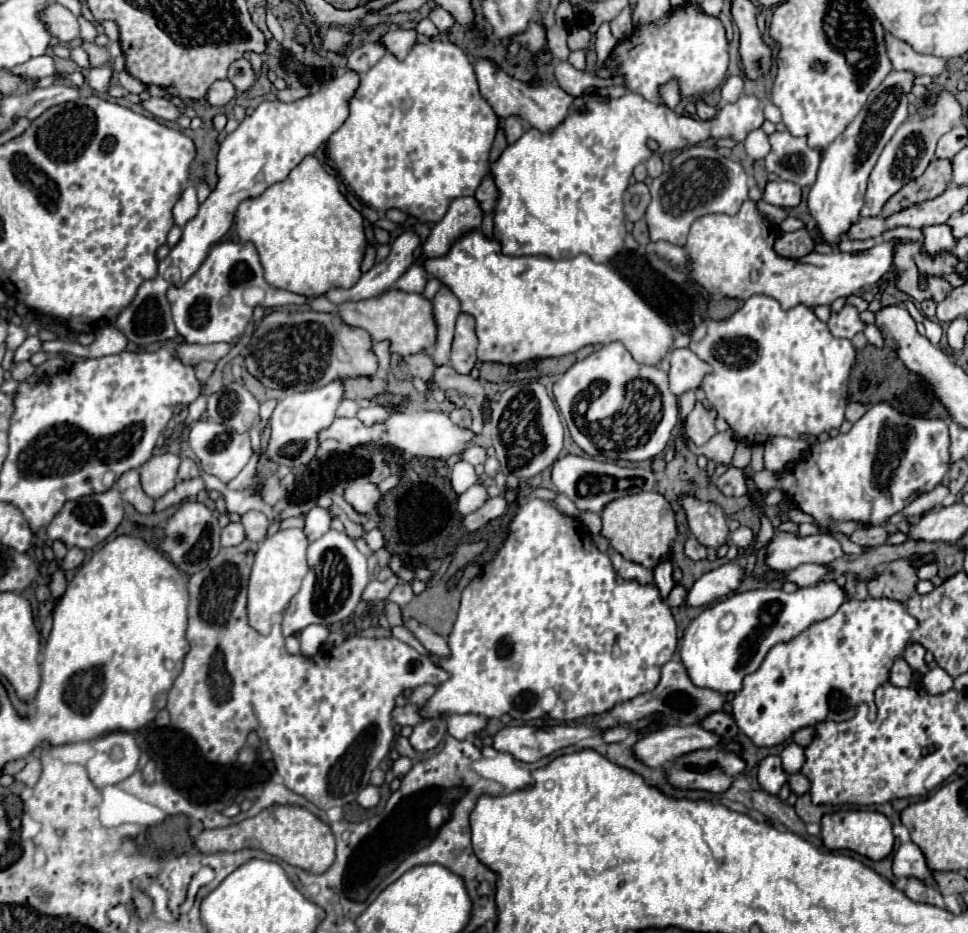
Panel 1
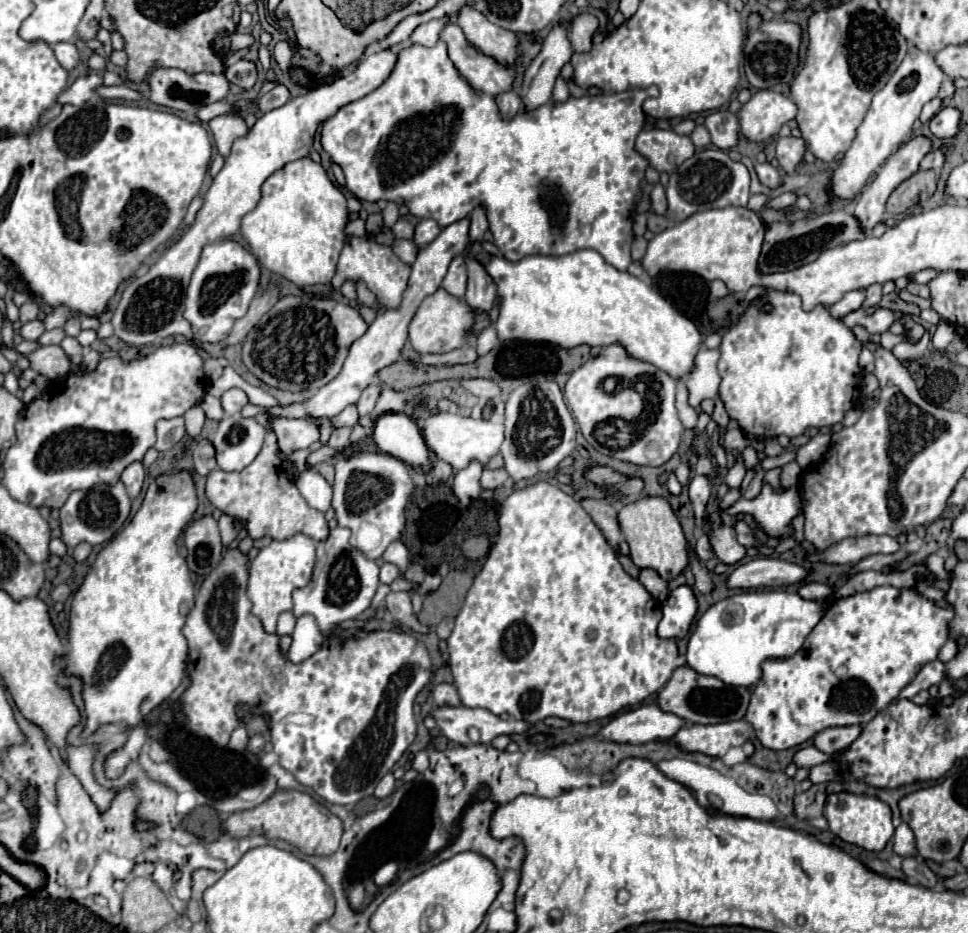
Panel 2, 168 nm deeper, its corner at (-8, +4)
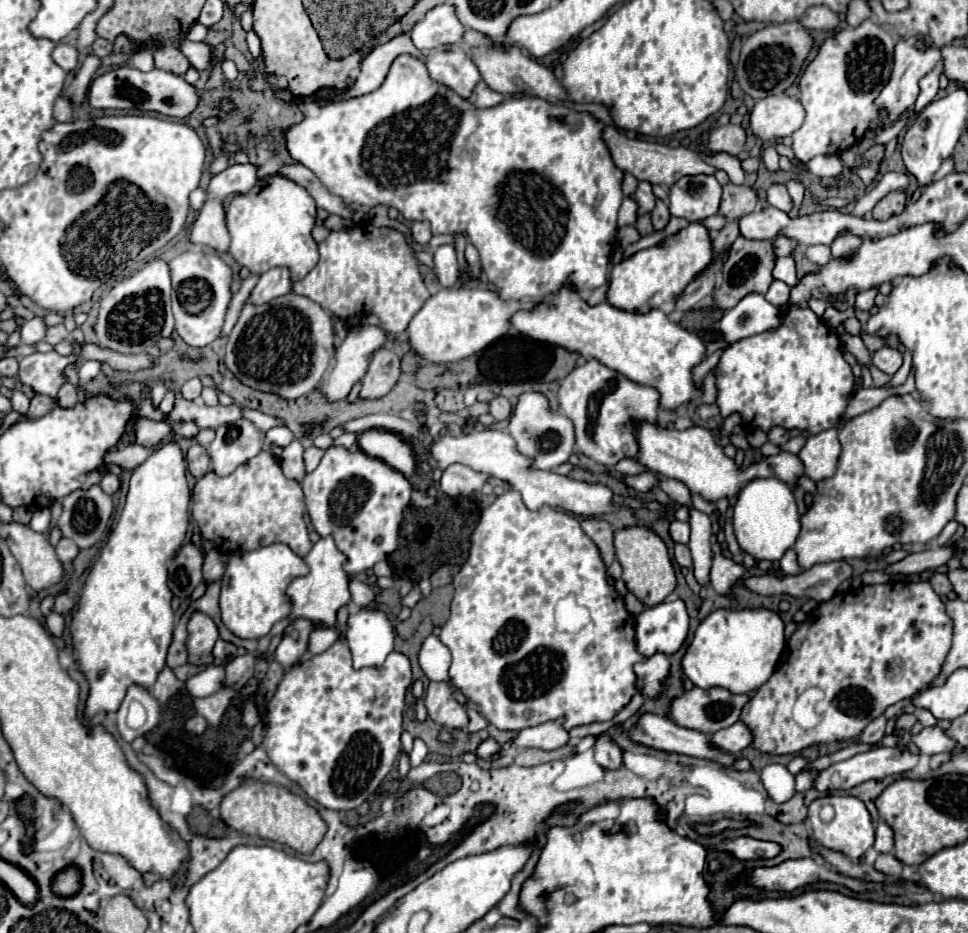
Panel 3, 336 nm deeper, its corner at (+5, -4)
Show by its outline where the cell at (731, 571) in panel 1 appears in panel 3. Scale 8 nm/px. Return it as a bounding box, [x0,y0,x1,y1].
[742,562,852,602]

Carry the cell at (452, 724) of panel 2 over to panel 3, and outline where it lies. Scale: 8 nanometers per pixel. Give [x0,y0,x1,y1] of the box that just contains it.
[512,722,568,750]

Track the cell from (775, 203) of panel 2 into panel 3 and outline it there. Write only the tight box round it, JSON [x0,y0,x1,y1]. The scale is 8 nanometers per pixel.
[768,184,792,212]

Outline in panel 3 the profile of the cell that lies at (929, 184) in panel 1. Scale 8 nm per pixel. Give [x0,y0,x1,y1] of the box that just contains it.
[874,190,908,220]

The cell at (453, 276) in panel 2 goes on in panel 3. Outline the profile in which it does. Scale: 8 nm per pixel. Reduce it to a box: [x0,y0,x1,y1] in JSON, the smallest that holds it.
[434,244,458,288]

